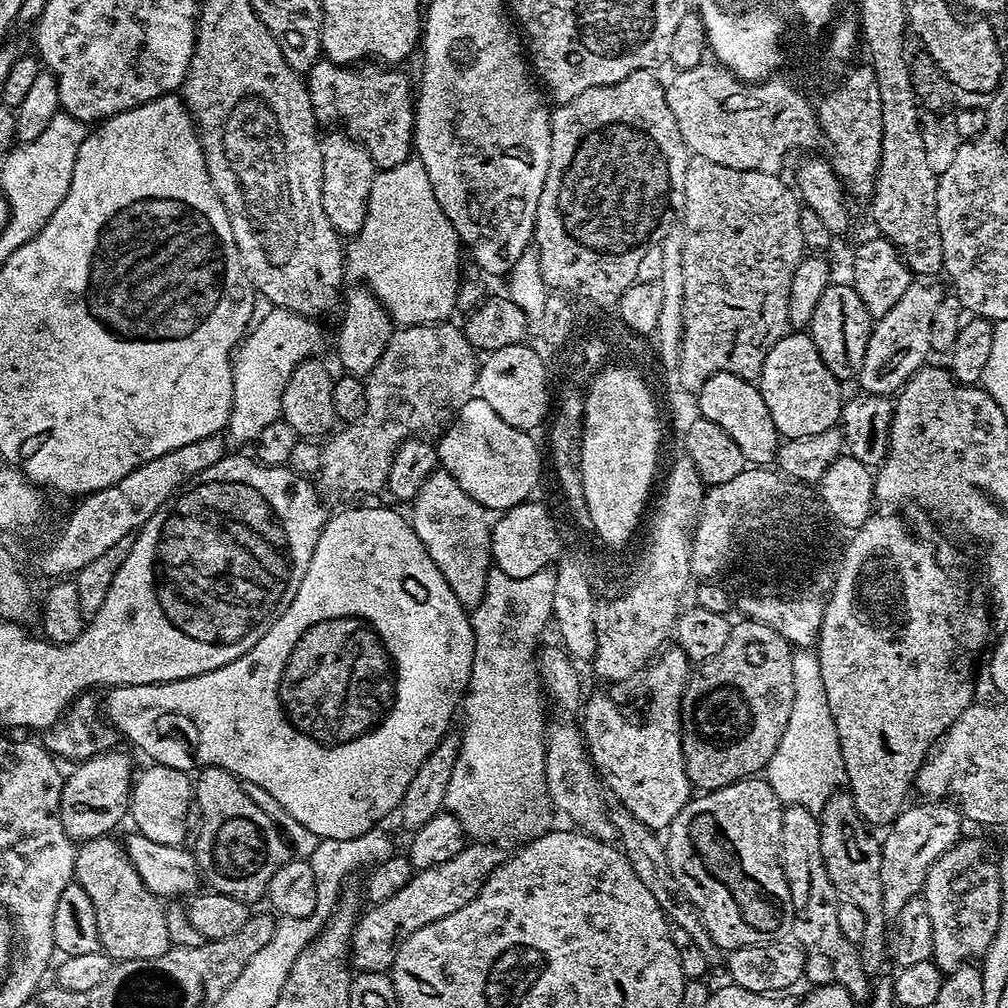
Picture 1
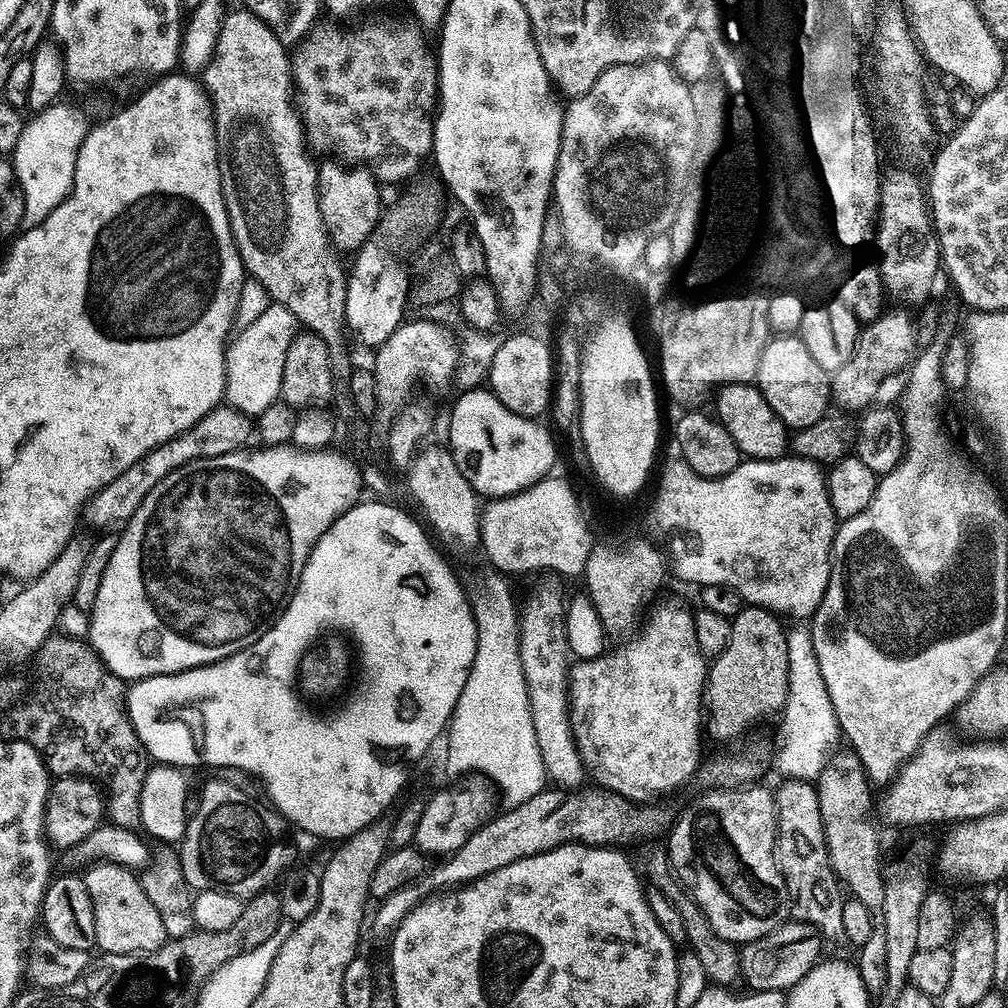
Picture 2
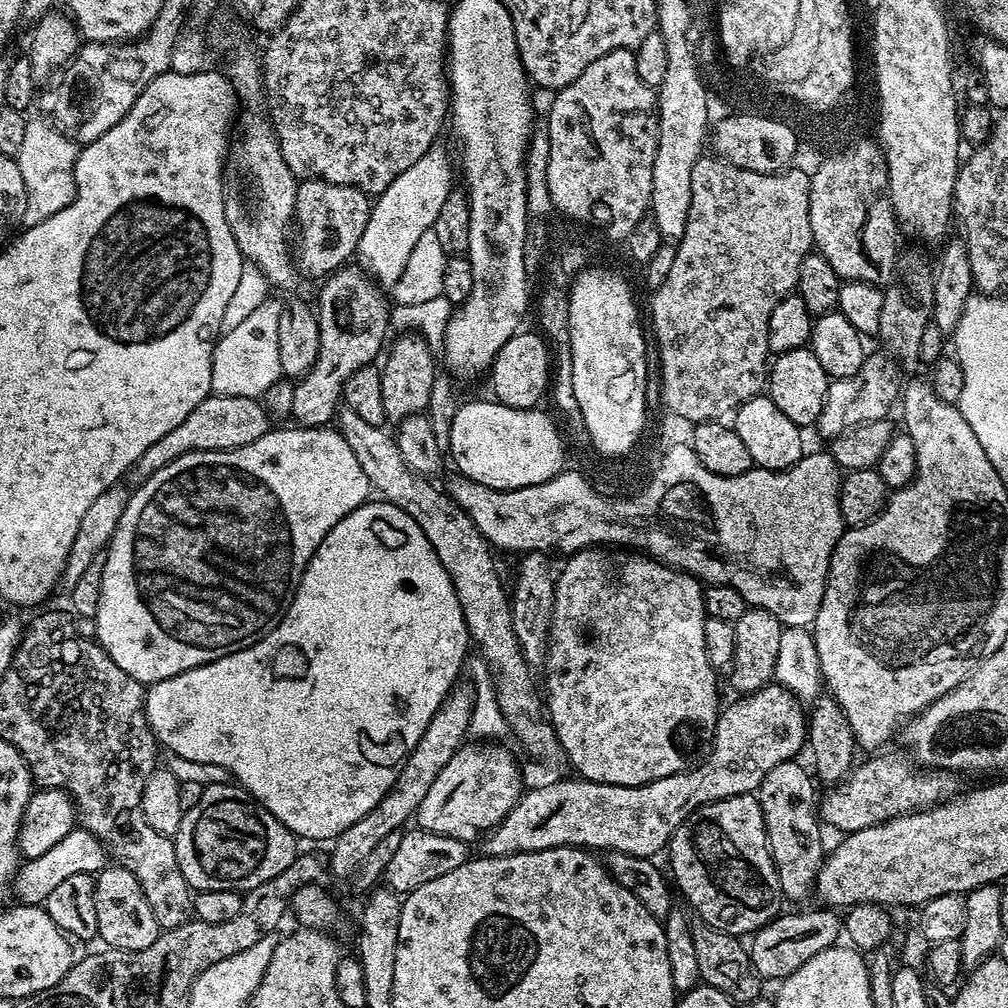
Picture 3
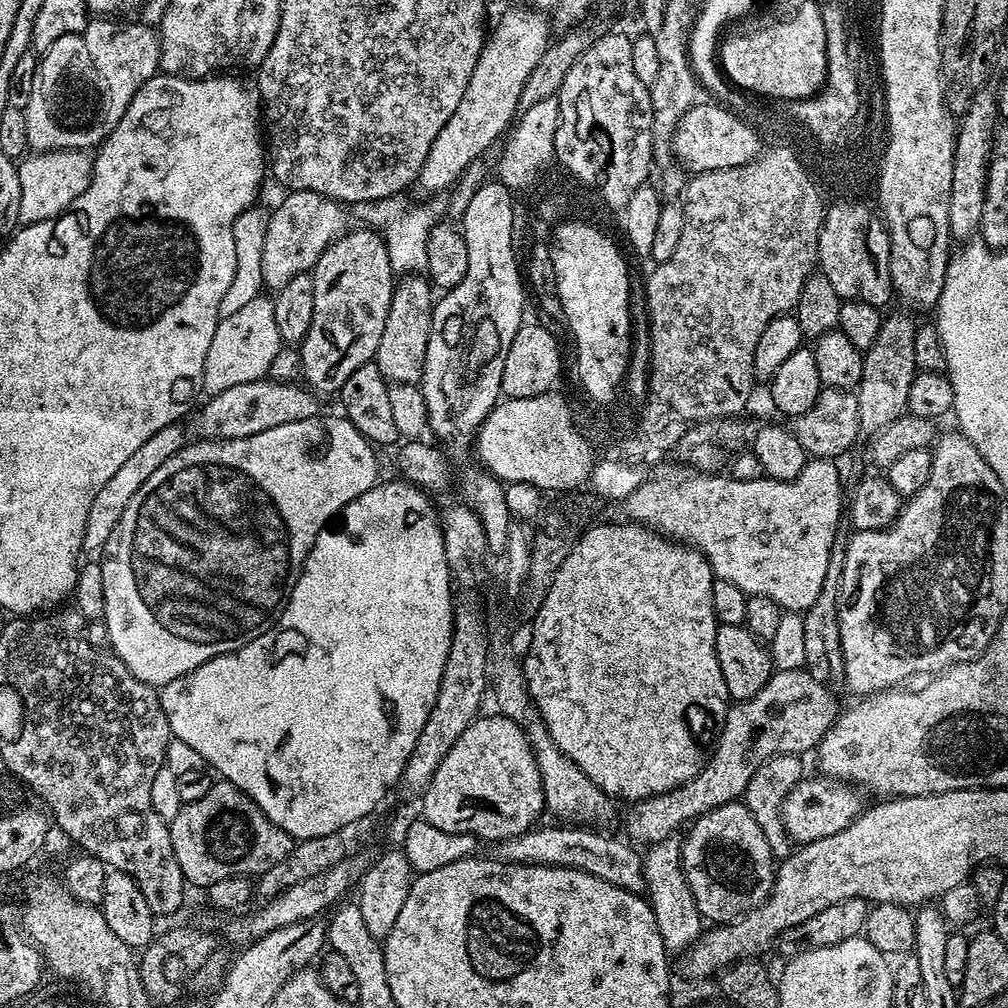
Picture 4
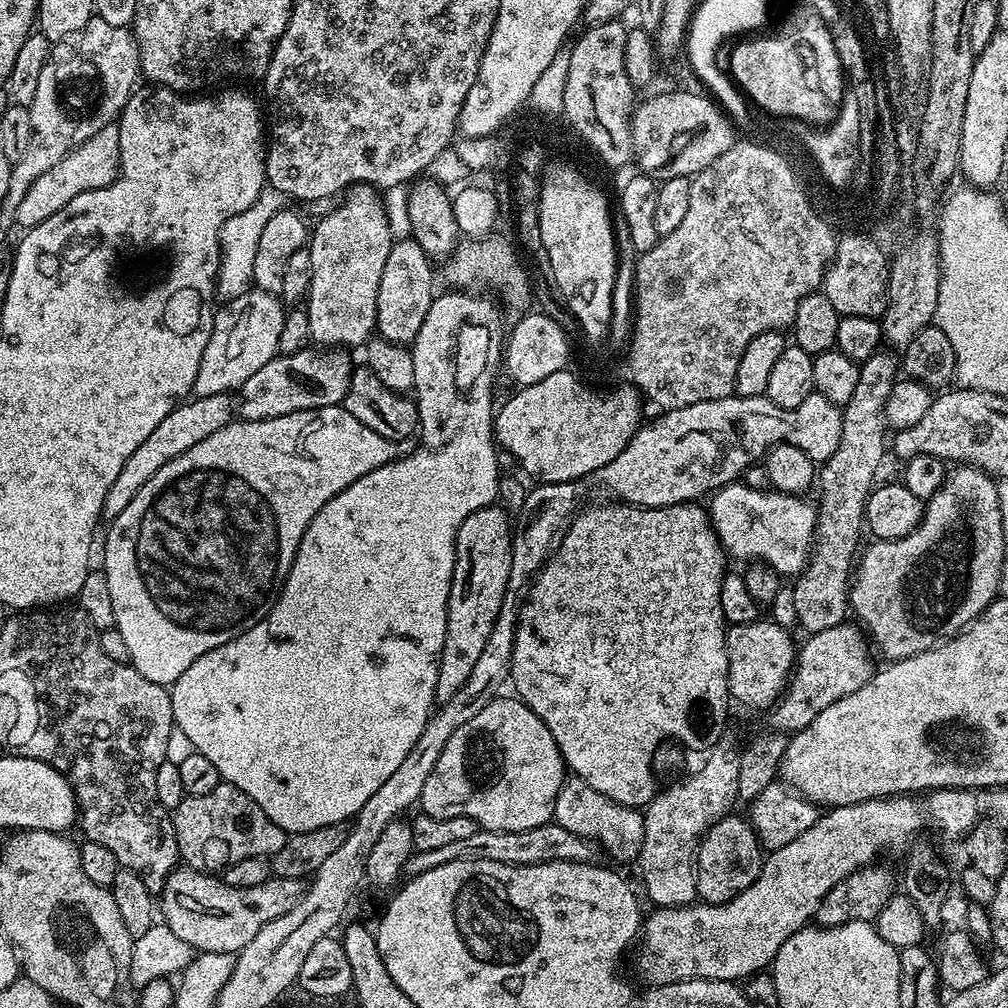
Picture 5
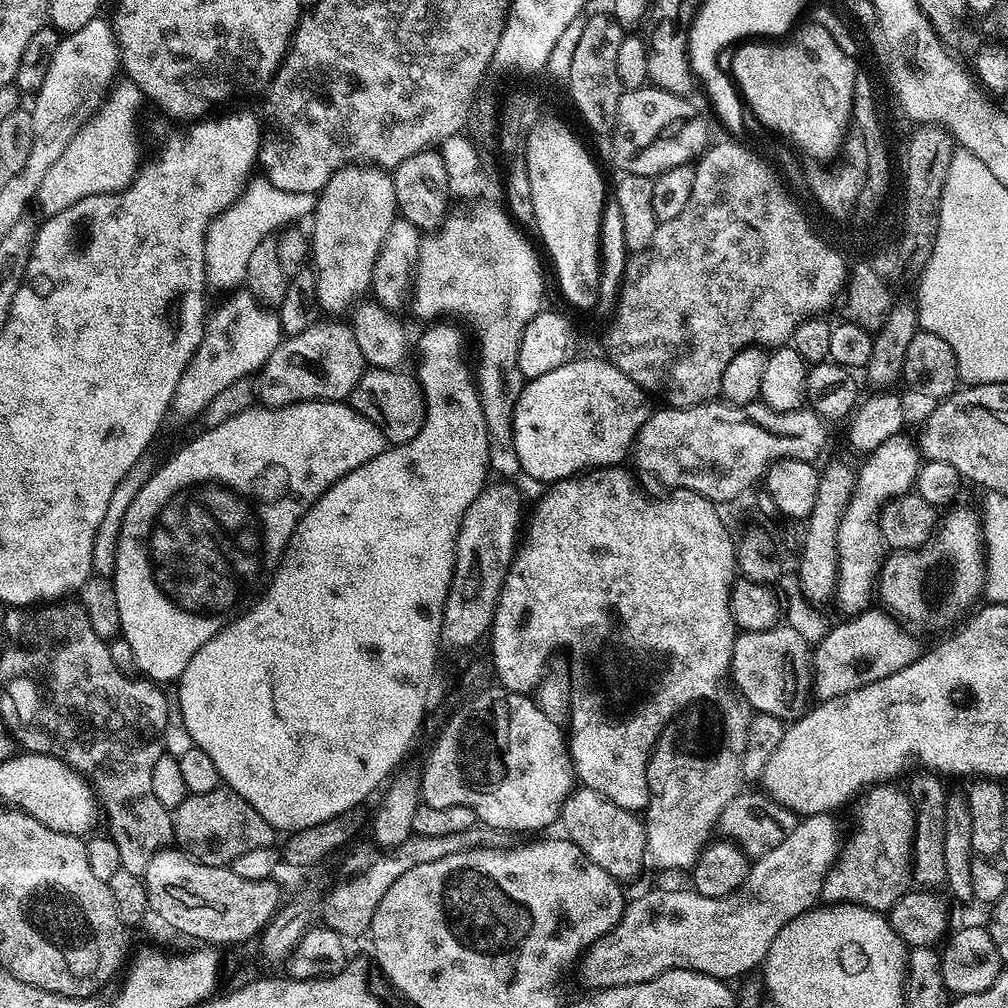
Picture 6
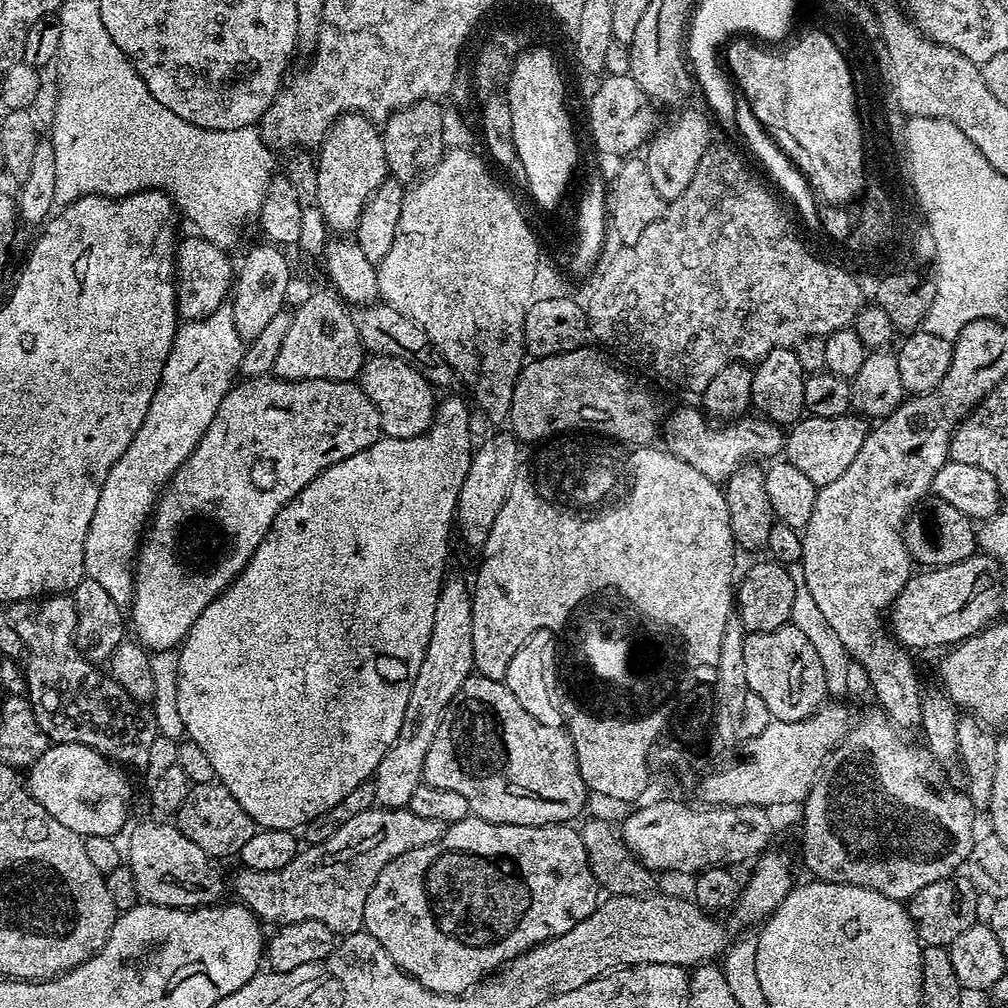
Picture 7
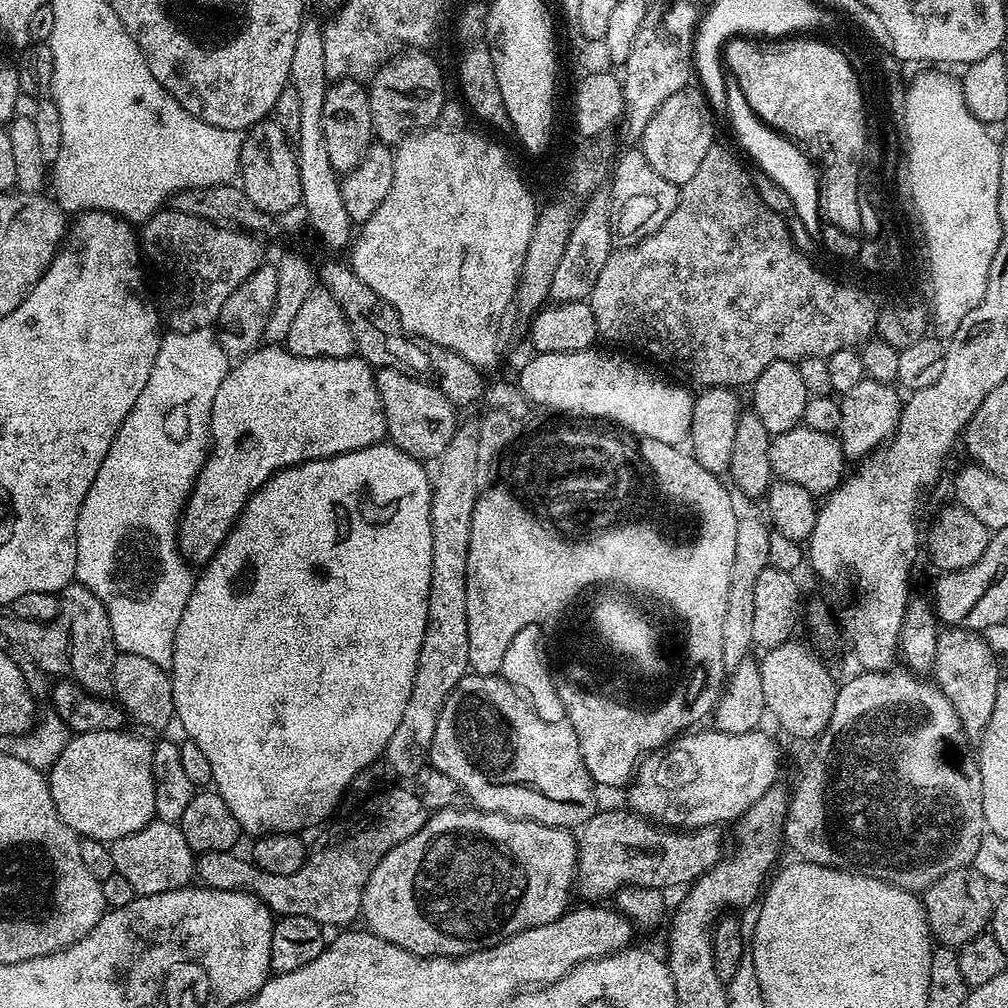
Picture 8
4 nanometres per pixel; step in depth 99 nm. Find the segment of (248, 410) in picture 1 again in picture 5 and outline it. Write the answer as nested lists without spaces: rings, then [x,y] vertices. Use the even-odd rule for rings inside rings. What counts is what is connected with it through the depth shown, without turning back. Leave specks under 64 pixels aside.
[[[253,287],[238,294],[238,298],[227,301],[224,309],[212,317],[210,342],[202,350],[202,362],[198,366],[198,378],[194,378],[192,392],[197,397],[232,392],[250,378],[257,370],[262,370],[279,353],[279,338],[285,320],[286,308],[279,295],[264,292]]]

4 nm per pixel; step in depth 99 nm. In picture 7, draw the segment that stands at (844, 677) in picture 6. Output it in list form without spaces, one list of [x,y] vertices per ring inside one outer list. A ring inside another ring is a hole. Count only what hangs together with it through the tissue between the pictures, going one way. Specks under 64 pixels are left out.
[[[977,554],[944,568],[917,571],[908,577],[906,586],[891,603],[891,635],[908,650],[947,649],[960,644],[1001,615],[1000,591],[1004,588],[1004,580],[1006,576],[1000,571],[1000,563],[987,554]]]

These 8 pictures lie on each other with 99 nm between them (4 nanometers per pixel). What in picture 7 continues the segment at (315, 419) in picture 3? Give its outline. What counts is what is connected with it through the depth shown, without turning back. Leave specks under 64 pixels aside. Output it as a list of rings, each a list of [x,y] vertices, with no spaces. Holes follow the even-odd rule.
[[[358,112],[344,113],[333,122],[324,141],[318,145],[315,164],[322,218],[333,233],[351,233],[374,190],[378,190],[378,186],[390,176],[381,129]]]

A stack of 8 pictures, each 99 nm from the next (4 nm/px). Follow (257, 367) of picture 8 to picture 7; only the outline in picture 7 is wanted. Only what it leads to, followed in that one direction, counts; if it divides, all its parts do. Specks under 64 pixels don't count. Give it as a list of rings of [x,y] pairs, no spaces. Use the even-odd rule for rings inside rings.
[[[275,375],[253,376],[241,379],[233,383],[228,393],[222,398],[218,410],[214,414],[214,422],[202,434],[194,454],[186,458],[186,462],[172,475],[172,479],[164,485],[157,501],[152,509],[150,523],[146,528],[146,535],[141,539],[140,551],[134,561],[134,583],[132,585],[132,598],[130,601],[130,620],[136,623],[135,635],[149,649],[172,650],[183,641],[185,634],[194,626],[198,614],[206,610],[214,598],[222,595],[228,585],[236,579],[241,569],[248,564],[254,550],[258,548],[265,533],[268,532],[273,518],[291,502],[297,494],[311,482],[315,476],[322,474],[330,466],[366,450],[373,442],[381,439],[380,419],[378,410],[374,410],[374,402],[366,398],[366,394],[360,388],[359,383],[350,380],[282,380]]]

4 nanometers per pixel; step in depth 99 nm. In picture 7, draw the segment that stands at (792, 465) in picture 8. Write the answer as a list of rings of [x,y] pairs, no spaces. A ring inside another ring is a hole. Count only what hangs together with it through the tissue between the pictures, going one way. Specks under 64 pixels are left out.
[[[849,414],[838,418],[818,418],[805,415],[791,425],[790,431],[787,433],[786,459],[788,463],[798,466],[798,470],[802,470],[802,474],[806,474],[806,478],[810,478],[810,482],[814,482],[817,489],[825,488],[850,467],[850,462],[854,462],[858,450],[862,450],[862,444],[866,442],[869,431],[869,421],[859,414]]]

